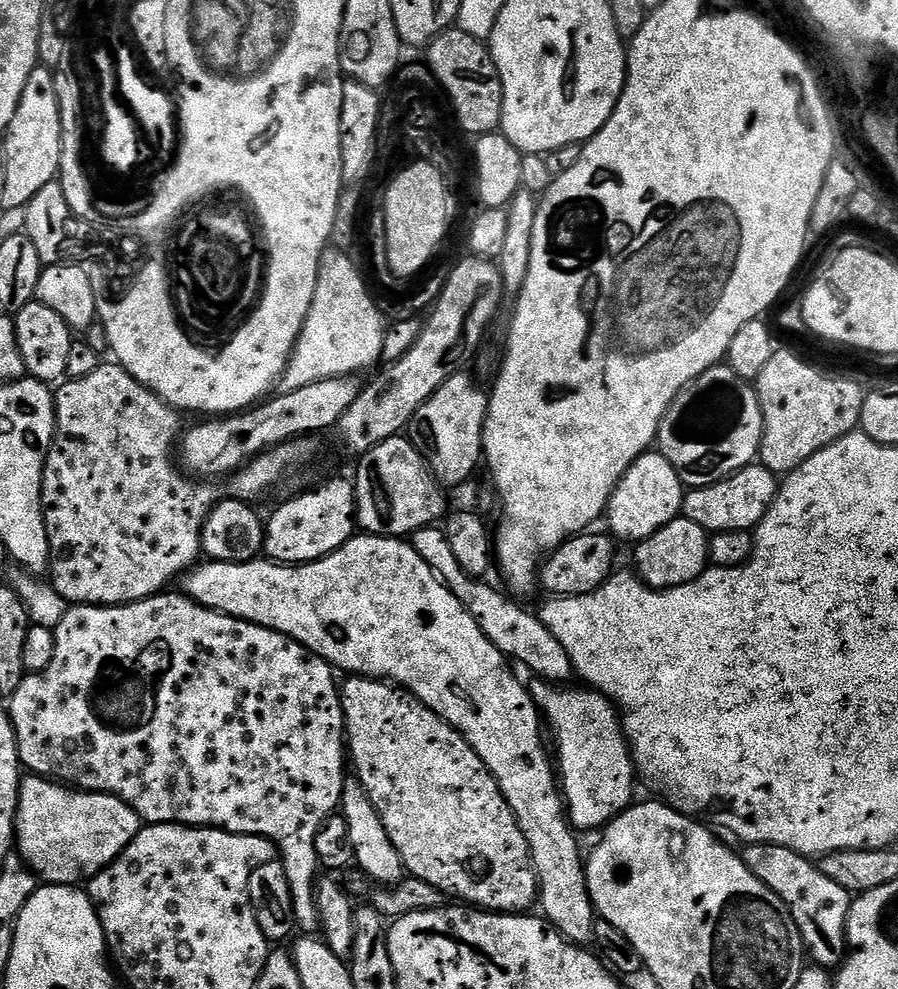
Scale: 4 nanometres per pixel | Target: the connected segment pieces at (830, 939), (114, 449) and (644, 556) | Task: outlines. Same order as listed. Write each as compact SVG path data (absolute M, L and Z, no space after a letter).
M750 844L743 849L744 865L764 883L790 910L794 922L804 939L807 955L817 965L832 970L845 959L848 951L848 910L853 897L838 882L822 874L822 870L809 857L773 844Z
M111 362L101 363L98 370L94 370L94 374L90 374L86 378L78 378L77 380L68 380L61 383L55 389L56 397L56 437L52 440L52 449L48 452L48 457L44 463L44 481L42 482L42 490L40 491L40 500L44 504L44 521L46 522L46 534L50 538L50 583L54 590L58 590L58 594L62 594L62 598L68 600L69 605L79 606L82 604L99 604L101 606L119 606L122 604L137 604L139 600L149 600L152 596L161 595L165 591L164 588L172 579L183 577L189 568L193 567L201 559L200 550L200 532L204 528L206 518L212 513L212 507L218 502L216 496L215 483L201 482L199 479L193 478L191 475L185 474L178 467L177 461L174 459L174 449L177 447L178 441L182 435L182 427L180 428L181 413L177 409L171 408L165 400L160 400L146 386L142 386L142 382L135 380L126 369L121 368L119 363Z
M683 518L672 520L666 526L662 526L662 530L635 545L634 571L650 588L677 588L694 582L702 575L704 569L709 567L709 539L709 532L698 526L698 522L690 522Z

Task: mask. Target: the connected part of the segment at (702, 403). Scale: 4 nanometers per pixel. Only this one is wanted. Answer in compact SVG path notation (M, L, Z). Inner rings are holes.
M717 366L694 378L672 399L660 423L660 431L656 433L656 444L658 451L674 466L680 481L689 489L694 489L725 480L753 463L759 457L763 433L764 419L755 387L734 374L732 368Z

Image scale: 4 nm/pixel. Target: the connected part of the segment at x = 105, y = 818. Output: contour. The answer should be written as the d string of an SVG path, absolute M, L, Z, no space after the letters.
M35 774L21 779L14 844L44 884L76 886L91 880L124 853L141 827L140 815L117 796L77 790Z

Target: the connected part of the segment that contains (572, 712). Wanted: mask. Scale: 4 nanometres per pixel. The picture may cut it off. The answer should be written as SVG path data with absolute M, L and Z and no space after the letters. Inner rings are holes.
M539 678L535 679L534 682L535 683L533 685L531 684L529 687L529 692L532 695L532 700L537 706L537 711L540 712L541 717L544 719L547 729L549 726L554 742L557 746L556 750L558 752L558 758L556 757L556 762L558 765L558 776L562 787L562 796L565 801L569 823L580 832L582 832L582 830L592 830L594 828L597 828L597 830L601 829L602 827L605 827L614 817L622 814L622 812L627 809L634 800L634 797L632 796L634 794L634 778L636 779L635 761L631 756L631 749L627 741L627 737L623 733L619 713L610 699L608 699L607 696L601 695L601 693L595 689L584 686L579 686L580 688L568 688L572 686L561 686L559 683L544 681Z

